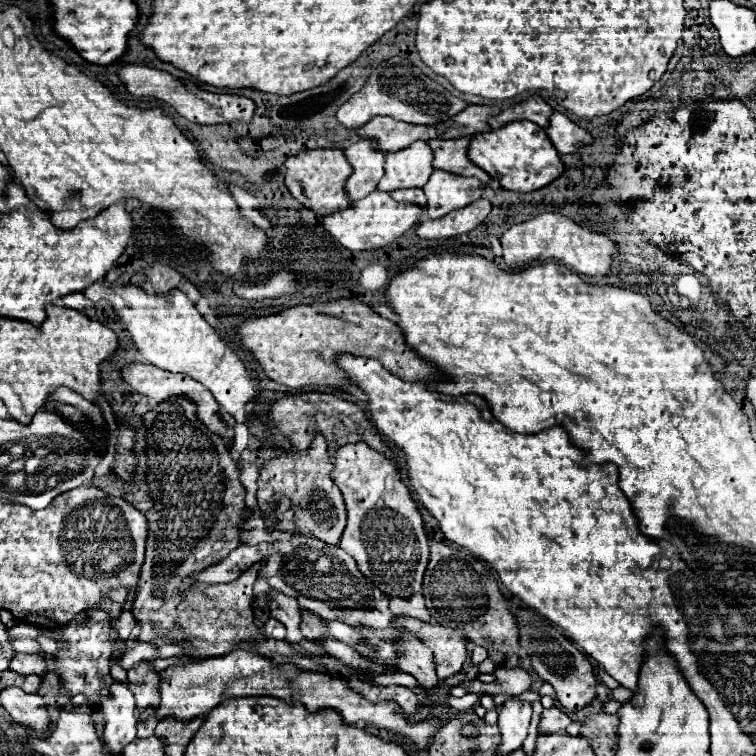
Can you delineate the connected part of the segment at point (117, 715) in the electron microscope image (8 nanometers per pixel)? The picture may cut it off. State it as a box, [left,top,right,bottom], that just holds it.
[102,683,136,753]

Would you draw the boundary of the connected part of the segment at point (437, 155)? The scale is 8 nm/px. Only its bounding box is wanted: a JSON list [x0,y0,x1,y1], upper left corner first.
[428,137,490,183]

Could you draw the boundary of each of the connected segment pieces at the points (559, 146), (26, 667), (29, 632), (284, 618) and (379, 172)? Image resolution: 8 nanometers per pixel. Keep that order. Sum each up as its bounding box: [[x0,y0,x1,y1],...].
[[546,113,592,155],[10,655,50,677],[10,621,40,639],[270,589,328,655],[344,139,384,201]]

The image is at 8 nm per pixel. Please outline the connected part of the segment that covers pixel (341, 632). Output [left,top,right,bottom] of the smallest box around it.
[326,621,360,645]

